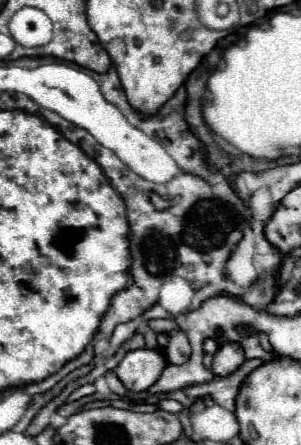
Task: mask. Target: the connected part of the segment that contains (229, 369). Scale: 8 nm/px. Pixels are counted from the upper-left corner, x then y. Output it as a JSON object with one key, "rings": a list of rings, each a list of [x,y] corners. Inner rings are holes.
{"rings":[[[221,345],[219,351],[213,355],[213,375],[215,377],[227,377],[239,369],[239,365],[245,361],[243,351],[237,349],[237,345]]]}

